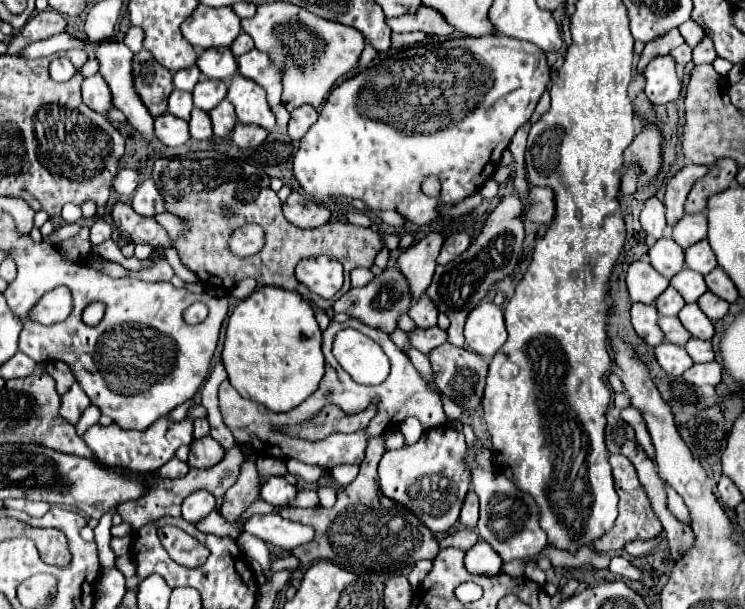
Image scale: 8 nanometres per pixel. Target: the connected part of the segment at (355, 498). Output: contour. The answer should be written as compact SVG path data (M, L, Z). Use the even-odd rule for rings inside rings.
M385 433L369 437L367 455L359 467L357 479L347 487L339 487L337 503L331 509L313 507L313 509L279 511L281 517L315 529L313 541L291 549L291 555L299 559L299 567L307 567L315 559L329 559L351 573L391 575L401 571L403 567L415 565L415 561L419 559L435 559L435 555L441 551L435 535L409 509L391 499L389 505L385 505L387 497L381 495L381 489L377 485L377 465L383 453L385 453Z

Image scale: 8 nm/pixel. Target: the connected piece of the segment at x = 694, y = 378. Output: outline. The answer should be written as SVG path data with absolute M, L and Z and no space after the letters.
M717 361L695 363L683 373L683 377L693 385L717 385L721 381L721 365Z

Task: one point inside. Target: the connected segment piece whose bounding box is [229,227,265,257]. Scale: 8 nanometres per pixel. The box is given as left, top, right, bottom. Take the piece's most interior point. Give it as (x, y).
(238, 245)

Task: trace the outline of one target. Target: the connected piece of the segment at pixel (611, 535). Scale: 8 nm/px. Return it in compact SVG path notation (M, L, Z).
M611 455L609 457L609 463L613 467L613 477L615 477L615 489L617 495L619 495L619 517L615 521L615 527L601 539L593 541L593 549L597 553L607 553L607 555L615 555L615 553L621 553L625 543L629 541L647 541L647 539L653 539L659 535L659 531L663 531L663 525L659 521L659 517L655 515L653 507L651 507L651 501L643 489L643 485L639 483L637 479L637 471L633 469L631 461L623 455Z

